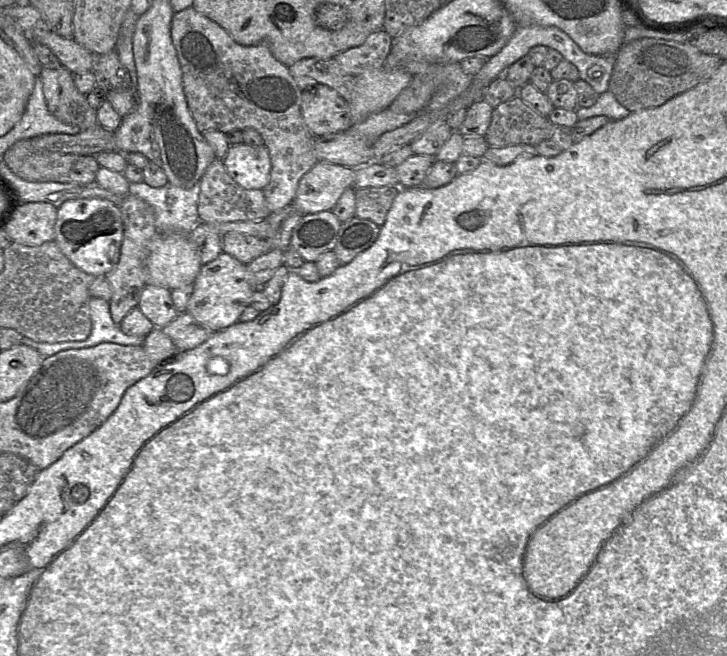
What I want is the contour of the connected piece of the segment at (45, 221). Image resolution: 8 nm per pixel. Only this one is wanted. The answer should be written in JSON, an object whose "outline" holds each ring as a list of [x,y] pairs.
{"outline":[[[28,202],[11,216],[5,232],[11,242],[38,246],[54,240],[57,208],[49,202]]]}

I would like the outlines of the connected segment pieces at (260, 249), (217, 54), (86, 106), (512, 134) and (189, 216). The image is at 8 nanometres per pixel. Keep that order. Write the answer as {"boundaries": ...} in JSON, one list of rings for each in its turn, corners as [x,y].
{"boundaries":[[[[228,232],[222,236],[222,252],[226,252],[247,264],[270,251],[266,239],[239,232]]],[[[189,7],[178,13],[174,13],[171,23],[171,37],[182,71],[183,90],[187,105],[198,130],[202,133],[206,131],[219,131],[226,134],[234,130],[242,131],[246,128],[253,128],[257,130],[262,136],[264,145],[269,151],[269,156],[272,164],[270,180],[266,187],[263,189],[268,208],[271,213],[273,213],[289,205],[296,195],[297,187],[301,178],[318,162],[318,158],[315,154],[314,149],[316,135],[313,134],[312,131],[308,128],[301,113],[300,103],[302,89],[299,87],[296,80],[291,75],[289,68],[278,61],[272,55],[266,45],[244,46],[235,42],[224,28],[222,28],[219,24],[207,18],[206,16],[197,12],[193,7]]],[[[42,68],[39,76],[49,112],[60,121],[85,131],[96,125],[96,109],[76,87],[67,68]]],[[[515,96],[493,109],[484,137],[492,147],[519,144],[536,146],[550,139],[553,127],[548,117],[539,114],[519,96]]],[[[144,181],[129,183],[129,193],[152,207],[156,228],[162,234],[189,234],[200,222],[199,191],[200,182],[191,188],[182,188],[169,181],[162,187],[152,187]]]]}

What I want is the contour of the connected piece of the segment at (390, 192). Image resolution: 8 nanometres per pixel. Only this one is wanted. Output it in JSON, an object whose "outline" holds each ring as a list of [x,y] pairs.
{"outline":[[[398,186],[356,189],[355,217],[368,219],[381,226],[398,193]]]}

